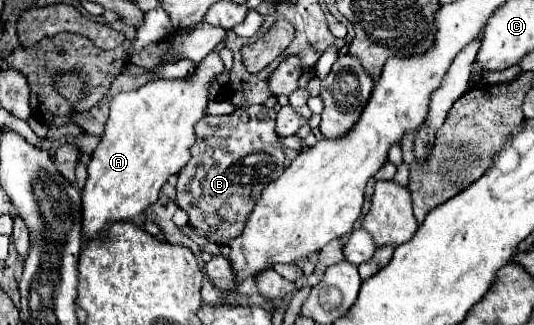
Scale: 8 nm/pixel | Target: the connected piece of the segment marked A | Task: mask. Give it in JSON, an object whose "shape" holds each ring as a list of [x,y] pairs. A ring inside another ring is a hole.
{"shape":[[[211,52],[211,54],[197,66],[197,72],[195,72],[193,76],[189,76],[189,78],[183,78],[183,80],[157,80],[157,82],[149,82],[149,84],[141,86],[139,90],[117,94],[117,96],[111,100],[111,114],[109,114],[109,118],[107,118],[105,134],[103,134],[101,142],[97,144],[97,148],[95,148],[93,154],[91,154],[91,162],[87,164],[87,180],[85,180],[85,186],[83,186],[83,190],[81,190],[81,214],[83,214],[83,220],[81,220],[83,226],[81,226],[81,230],[83,230],[85,240],[93,240],[93,238],[103,240],[105,234],[107,234],[107,228],[109,228],[111,224],[121,222],[121,220],[131,220],[133,216],[139,216],[139,214],[145,212],[151,204],[157,202],[159,190],[161,190],[161,186],[167,182],[167,178],[169,178],[171,174],[177,174],[177,172],[183,168],[183,164],[189,162],[189,146],[191,146],[193,140],[195,140],[195,124],[205,116],[205,108],[207,108],[207,100],[209,100],[209,98],[207,98],[209,84],[211,84],[221,72],[223,72],[223,62],[221,62],[221,58],[219,58],[217,52]]]}

